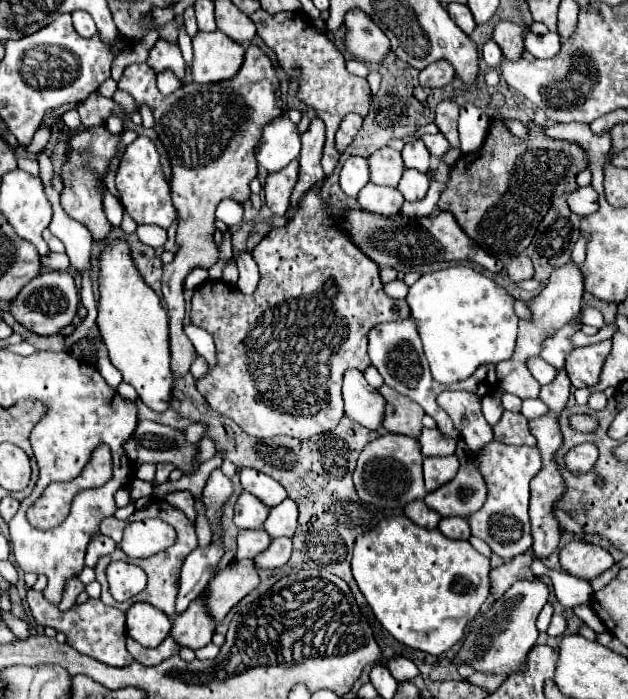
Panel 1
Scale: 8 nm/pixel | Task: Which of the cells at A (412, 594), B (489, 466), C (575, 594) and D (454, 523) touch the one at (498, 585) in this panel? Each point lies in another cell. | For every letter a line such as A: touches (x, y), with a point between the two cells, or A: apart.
A: touches (490, 580)
B: touches (518, 554)
C: touches (531, 569)
D: apart

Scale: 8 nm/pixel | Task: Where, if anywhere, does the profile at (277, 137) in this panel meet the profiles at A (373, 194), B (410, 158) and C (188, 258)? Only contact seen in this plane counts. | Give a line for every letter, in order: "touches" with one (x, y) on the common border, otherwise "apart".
A: apart
B: apart
C: touches (259, 138)

